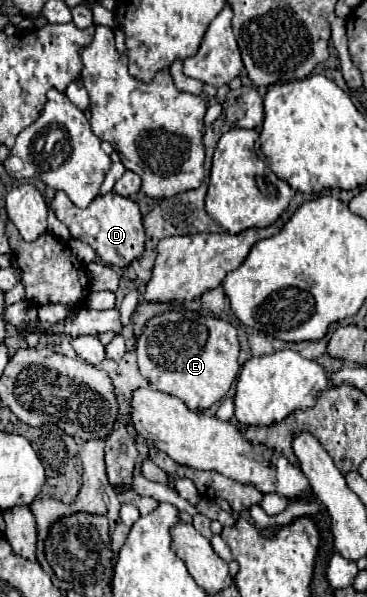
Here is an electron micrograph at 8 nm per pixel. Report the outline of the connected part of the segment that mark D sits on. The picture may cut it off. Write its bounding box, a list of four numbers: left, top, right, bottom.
[51,192,145,268]

